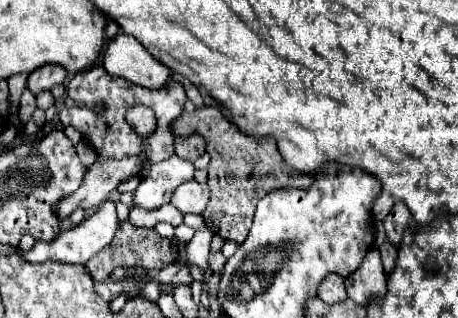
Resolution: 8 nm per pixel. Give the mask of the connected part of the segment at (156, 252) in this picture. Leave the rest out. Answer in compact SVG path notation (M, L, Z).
M123 221L121 227L117 229L117 235L113 237L113 243L109 243L109 247L105 247L101 253L97 253L89 261L87 267L91 269L91 275L97 281L97 277L109 277L115 267L135 267L137 265L137 267L143 267L143 269L163 269L169 263L173 263L169 239L161 237L155 229L135 227L129 221Z

